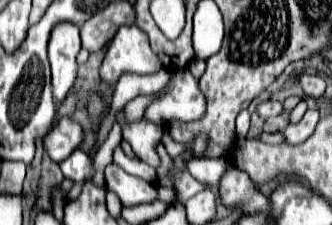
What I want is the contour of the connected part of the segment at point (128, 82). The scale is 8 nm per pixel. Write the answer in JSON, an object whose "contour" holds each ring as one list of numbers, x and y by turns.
{"contour":[[159,70,157,74,151,74,151,76,137,76,137,74,123,74,115,86,115,92,113,92,113,102,111,102,111,112,107,116,107,122,103,124,101,128,101,138,99,138,99,144,107,138,111,126,113,126,113,120,115,120,115,112,121,110,127,102,131,102,135,96,139,94,153,94,153,92,161,92,167,82,171,78,171,72,169,70]]}

